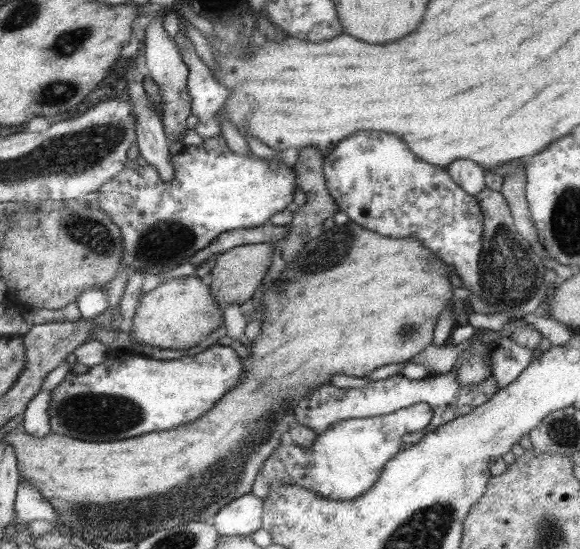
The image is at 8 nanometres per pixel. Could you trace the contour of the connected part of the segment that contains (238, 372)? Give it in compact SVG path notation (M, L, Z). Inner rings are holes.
M220 344L208 346L192 356L169 360L156 360L138 353L126 357L126 360L124 357L106 358L104 363L84 374L70 371L68 377L54 389L50 402L52 429L58 435L96 443L122 441L150 432L177 429L178 426L204 417L228 390L232 390L232 386L236 386L236 382L240 382L243 375L242 360L232 348Z

